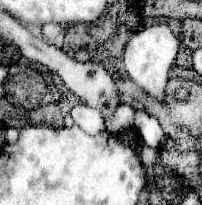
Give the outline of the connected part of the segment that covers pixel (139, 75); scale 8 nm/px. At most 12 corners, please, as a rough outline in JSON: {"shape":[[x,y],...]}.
{"shape":[[166,23],[134,33],[124,47],[128,77],[162,97],[178,39]]}

